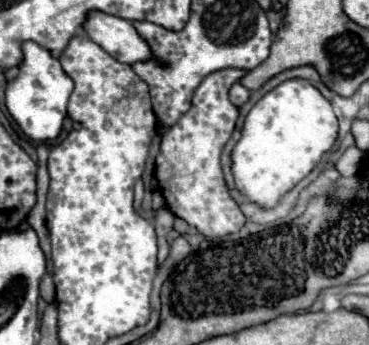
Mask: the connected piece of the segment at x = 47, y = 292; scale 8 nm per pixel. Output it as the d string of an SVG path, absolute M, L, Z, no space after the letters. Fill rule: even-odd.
M49 259L49 273L45 275L45 279L43 279L43 283L41 283L41 297L43 297L47 303L51 303L51 301L55 299L55 287L53 287L53 283L51 283L51 259Z

